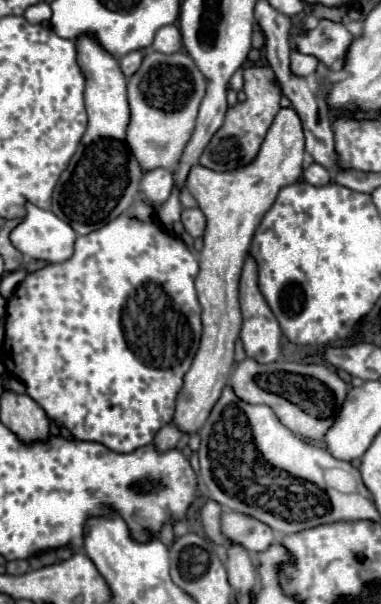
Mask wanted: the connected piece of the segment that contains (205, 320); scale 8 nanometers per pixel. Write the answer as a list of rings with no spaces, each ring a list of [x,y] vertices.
[[[282,107],[278,111],[278,115],[274,117],[274,123],[270,125],[270,129],[264,137],[264,143],[262,143],[262,147],[260,147],[260,151],[258,151],[258,155],[252,163],[248,163],[244,167],[238,167],[238,169],[232,169],[232,171],[212,171],[212,169],[202,167],[202,165],[190,167],[190,173],[188,173],[184,185],[192,193],[192,197],[198,201],[198,207],[202,209],[202,213],[206,215],[204,247],[198,255],[200,273],[196,277],[196,291],[198,291],[198,299],[200,299],[200,305],[202,305],[202,325],[204,325],[204,329],[202,329],[202,339],[200,339],[198,353],[192,361],[190,371],[184,375],[184,387],[180,389],[178,399],[176,399],[174,423],[180,423],[182,431],[196,433],[204,425],[204,421],[208,419],[210,409],[214,407],[222,389],[230,381],[230,371],[232,371],[232,363],[234,363],[234,343],[236,343],[236,339],[240,335],[240,329],[242,329],[238,283],[240,283],[242,267],[246,263],[248,247],[250,247],[252,235],[254,235],[260,219],[264,217],[264,213],[276,201],[276,195],[278,195],[280,187],[292,185],[302,177],[302,157],[304,157],[302,121],[300,121],[294,107]]]

